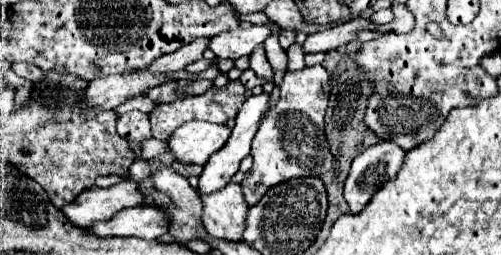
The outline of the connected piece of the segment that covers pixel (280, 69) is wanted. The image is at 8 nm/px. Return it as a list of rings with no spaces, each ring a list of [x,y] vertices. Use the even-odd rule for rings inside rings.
[[[274,25],[271,27],[271,31],[271,36],[264,42],[264,47],[266,57],[274,73],[273,83],[279,88],[286,72],[288,58],[278,41],[280,29]]]

